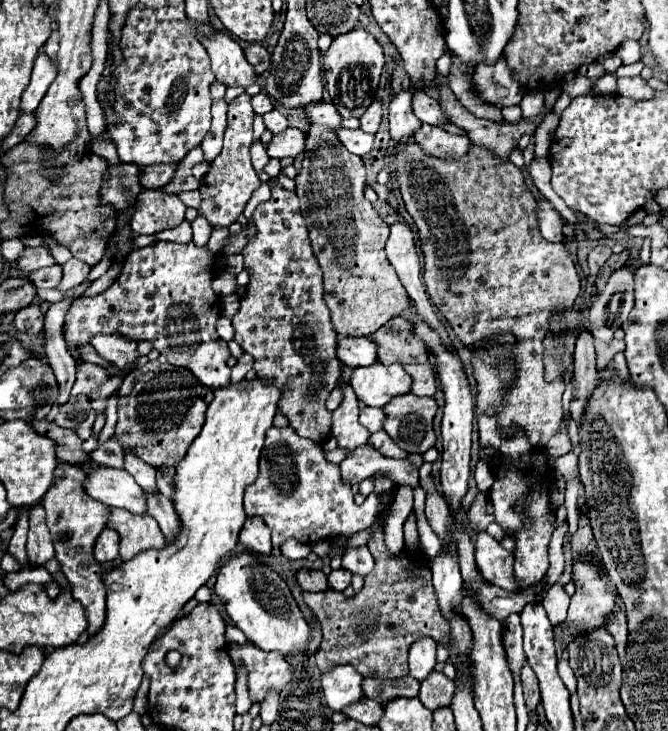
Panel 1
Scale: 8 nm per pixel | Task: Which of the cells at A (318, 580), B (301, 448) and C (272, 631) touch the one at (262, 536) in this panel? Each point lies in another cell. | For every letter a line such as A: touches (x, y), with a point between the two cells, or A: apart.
A: apart
B: touches (266, 525)
C: touches (252, 553)

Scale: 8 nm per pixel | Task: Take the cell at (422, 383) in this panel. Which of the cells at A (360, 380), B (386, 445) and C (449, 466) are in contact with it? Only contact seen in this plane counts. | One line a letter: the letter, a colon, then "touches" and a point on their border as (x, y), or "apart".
A: touches (410, 377)
B: apart
C: touches (437, 378)

